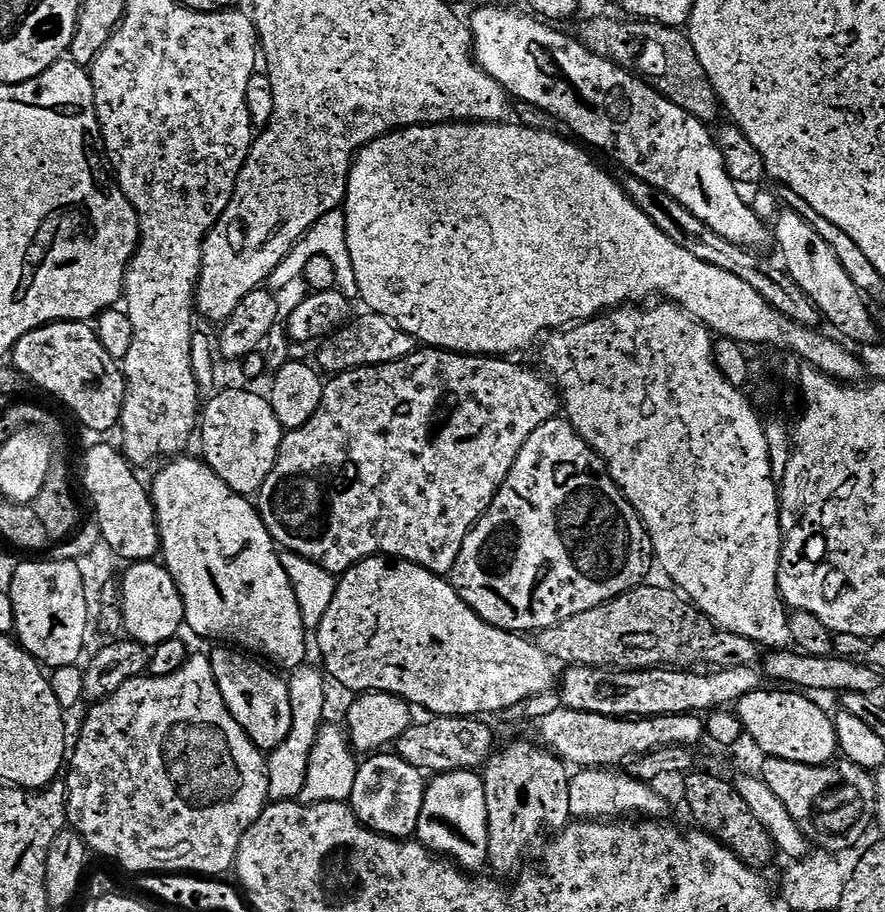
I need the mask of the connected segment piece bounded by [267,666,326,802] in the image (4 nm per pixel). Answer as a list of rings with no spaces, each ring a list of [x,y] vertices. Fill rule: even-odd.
[[[301,666],[291,673],[287,681],[290,706],[292,707],[293,724],[286,742],[269,753],[268,761],[268,796],[271,801],[297,799],[304,788],[309,768],[310,755],[316,744],[321,725],[325,723],[323,706],[326,699],[324,680],[321,669]],[[321,676],[321,677],[320,677]],[[324,679],[324,680],[323,680]]]

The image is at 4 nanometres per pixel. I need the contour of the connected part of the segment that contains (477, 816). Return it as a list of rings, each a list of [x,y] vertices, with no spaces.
[[[479,771],[442,772],[433,775],[427,781],[422,802],[422,814],[418,814],[418,826],[415,839],[429,852],[440,858],[447,858],[451,863],[467,870],[479,873],[480,867],[488,864],[488,819],[486,818],[486,790]]]

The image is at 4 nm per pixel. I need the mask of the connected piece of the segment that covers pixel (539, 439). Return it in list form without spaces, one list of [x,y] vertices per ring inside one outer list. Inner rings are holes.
[[[557,418],[538,426],[538,430],[534,430],[534,434],[530,434],[526,446],[522,446],[510,474],[496,491],[496,496],[490,502],[490,506],[483,516],[477,520],[476,527],[468,531],[468,537],[462,542],[462,550],[456,559],[450,583],[466,602],[466,606],[470,606],[470,610],[477,612],[490,626],[517,634],[535,634],[550,626],[558,626],[578,614],[586,614],[586,610],[594,610],[598,606],[618,598],[631,588],[641,587],[647,581],[644,579],[647,578],[651,568],[654,568],[652,543],[640,520],[640,515],[636,513],[634,506],[630,506],[627,498],[620,493],[620,488],[612,480],[612,475],[609,474],[602,457],[572,429],[572,425],[568,423],[567,419]]]

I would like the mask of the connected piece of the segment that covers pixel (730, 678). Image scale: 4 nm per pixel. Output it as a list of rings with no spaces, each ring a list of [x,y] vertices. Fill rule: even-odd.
[[[568,666],[563,669],[564,677],[559,677],[559,703],[570,710],[615,716],[617,718],[643,718],[646,716],[686,716],[689,714],[708,714],[713,710],[724,710],[735,705],[746,694],[761,691],[761,673],[751,668],[721,668],[709,671],[709,676],[699,676],[696,670],[677,670],[675,668],[633,668],[613,670],[611,668],[591,668],[590,666]]]

